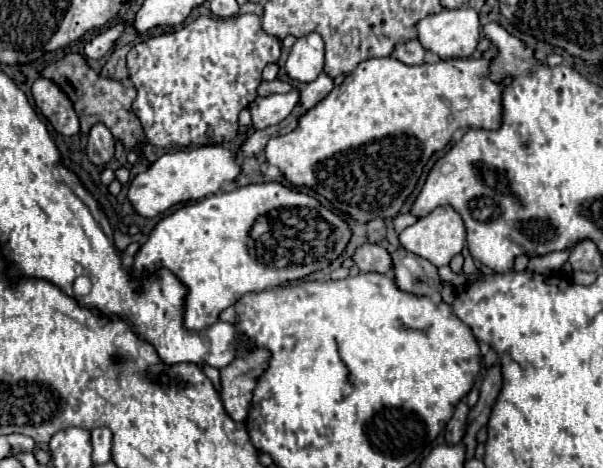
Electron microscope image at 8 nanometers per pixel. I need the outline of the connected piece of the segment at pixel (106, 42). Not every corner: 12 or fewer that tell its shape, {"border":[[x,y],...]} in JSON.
{"border":[[118,23],[85,45],[85,56],[104,57],[124,31]]}

